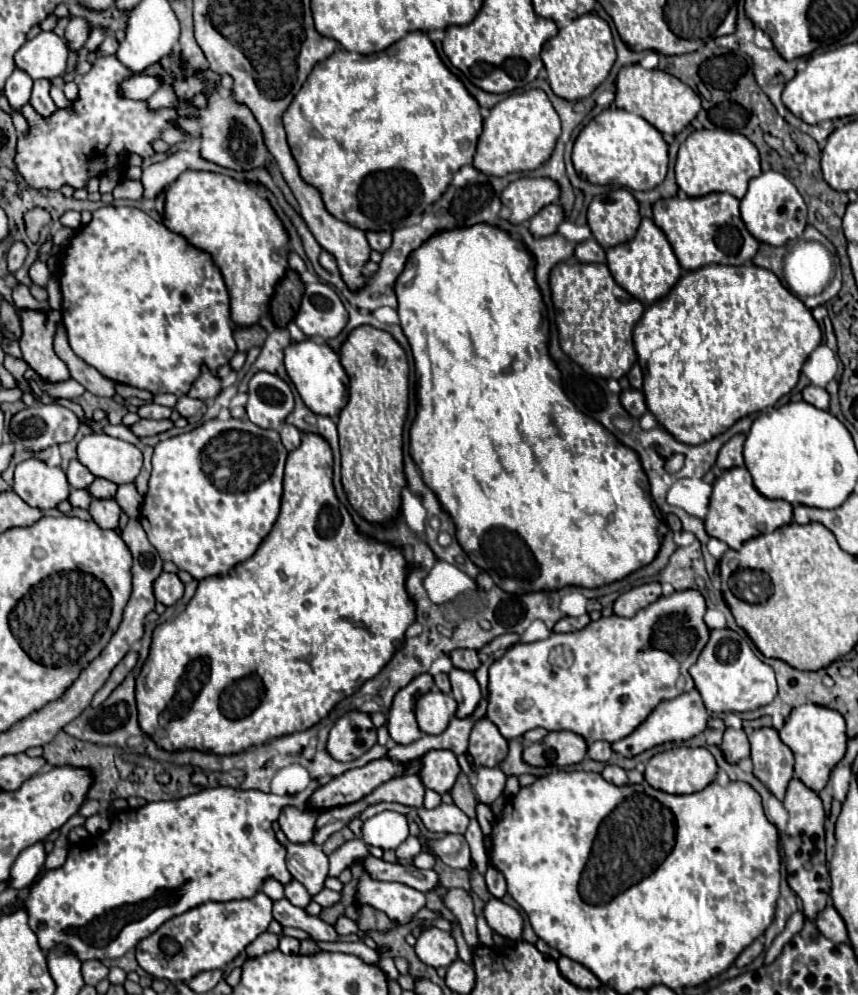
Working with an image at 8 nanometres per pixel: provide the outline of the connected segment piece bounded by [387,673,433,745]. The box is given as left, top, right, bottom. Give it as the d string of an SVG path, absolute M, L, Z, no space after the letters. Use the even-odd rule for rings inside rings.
M421 673L395 695L387 727L391 739L397 741L399 745L409 745L423 735L415 719L415 701L427 691L431 691L431 687L433 687L433 677L429 673Z

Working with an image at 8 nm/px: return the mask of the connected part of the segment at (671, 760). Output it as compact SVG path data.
M677 747L671 751L663 751L657 753L649 759L647 769L645 769L645 779L651 787L661 789L665 793L671 795L689 795L689 793L697 793L701 789L705 789L713 779L717 777L717 763L715 757L703 749L691 749L691 747Z

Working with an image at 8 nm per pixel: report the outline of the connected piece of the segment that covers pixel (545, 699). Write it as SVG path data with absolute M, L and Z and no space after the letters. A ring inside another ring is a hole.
M675 591L673 595L669 597L659 597L655 603L651 603L649 607L641 609L635 617L627 619L627 617L617 617L617 615L611 615L611 617L601 617L599 621L591 621L585 629L581 631L575 631L575 633L551 633L547 639L543 641L535 641L535 643L517 643L513 647L509 647L503 657L495 659L489 667L489 703L487 703L487 713L485 717L501 731L501 735L505 739L517 739L521 737L525 731L529 729L535 729L535 727L543 727L547 731L573 731L577 735L581 735L587 743L593 743L593 741L607 741L607 743L613 743L613 741L619 741L623 737L627 737L629 733L633 733L645 719L647 715L661 703L661 701L667 701L667 699L673 699L681 693L687 693L691 691L695 685L693 685L693 679L689 675L689 667L697 661L697 655L701 653L701 649L705 647L707 639L709 639L709 629L703 621L703 615L705 615L705 599L701 597L699 591ZM661 621L661 639L653 639L653 633L655 633L655 627L657 623Z

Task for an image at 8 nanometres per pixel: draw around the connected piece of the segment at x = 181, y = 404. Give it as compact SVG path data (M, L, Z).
M187 395L179 397L179 401L177 401L177 411L179 411L181 417L193 417L201 407L203 407L203 401L191 399L191 397L187 397Z

